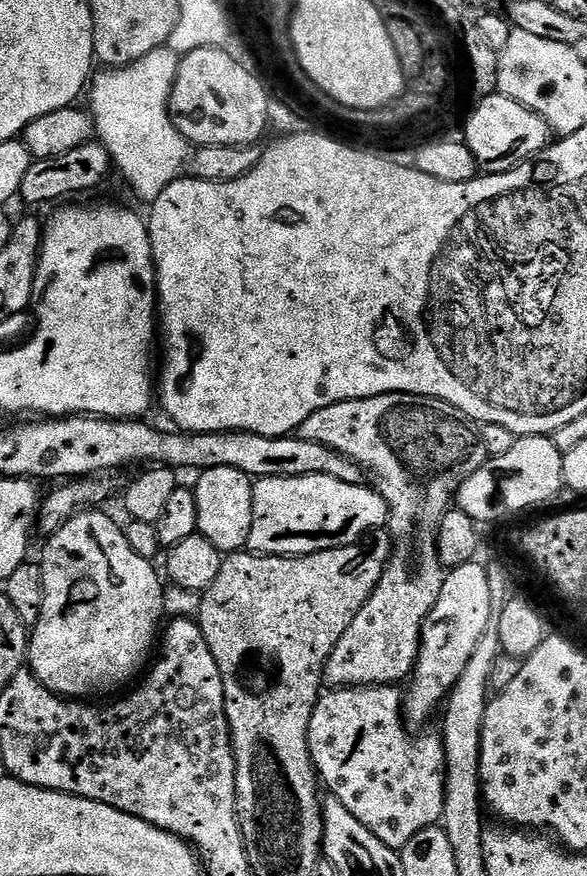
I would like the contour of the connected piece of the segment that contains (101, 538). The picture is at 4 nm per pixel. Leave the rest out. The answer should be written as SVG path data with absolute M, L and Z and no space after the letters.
M81 510L77 512L76 515L71 516L54 535L47 537L45 544L48 545L44 548L44 560L41 559L39 561L39 566L42 570L42 586L44 587L42 614L38 618L36 627L31 629L30 632L28 659L26 661L27 667L51 692L65 698L96 698L92 696L104 696L107 692L117 691L116 693L119 693L121 691L119 688L122 687L123 684L129 683L128 685L131 685L133 681L141 675L142 669L149 663L148 655L150 655L151 652L153 655L154 645L158 640L158 629L161 627L160 619L165 619L166 616L164 611L165 581L162 579L162 576L162 581L160 581L160 576L156 573L155 568L157 565L153 563L153 561L134 554L134 550L130 546L130 542L124 533L124 528L121 527L121 525L116 525L115 522L104 513L104 510Z

